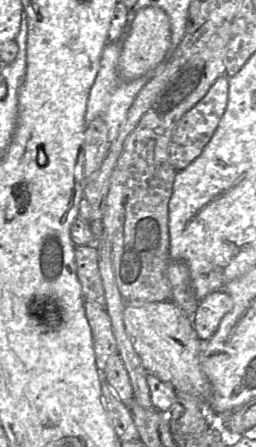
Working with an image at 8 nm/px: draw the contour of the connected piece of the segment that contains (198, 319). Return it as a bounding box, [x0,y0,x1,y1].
[193,289,233,341]

